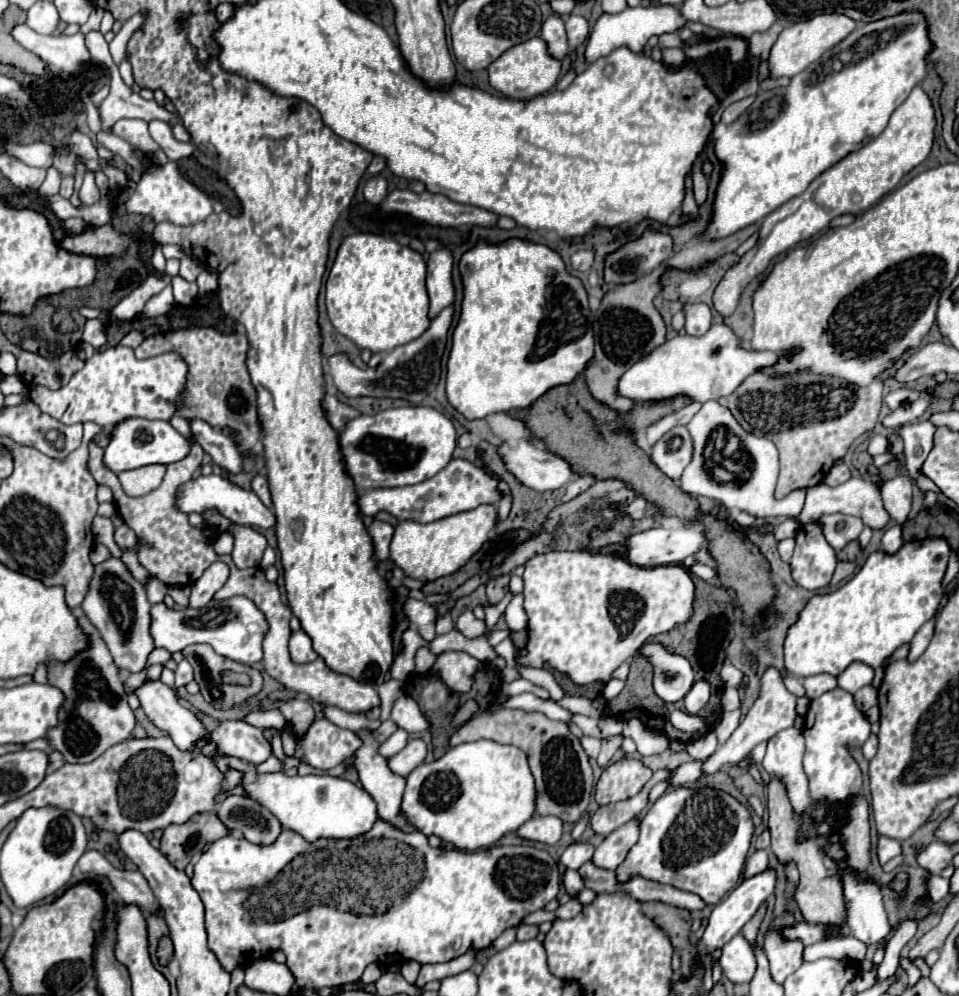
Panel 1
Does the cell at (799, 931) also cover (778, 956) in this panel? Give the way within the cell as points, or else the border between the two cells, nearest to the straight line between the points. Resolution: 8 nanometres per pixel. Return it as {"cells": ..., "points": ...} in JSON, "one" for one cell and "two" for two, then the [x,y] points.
{"cells":"two","points":[[796,922],[794,925],[783,927],[780,930],[780,934],[785,941],[799,940],[804,946]]}

